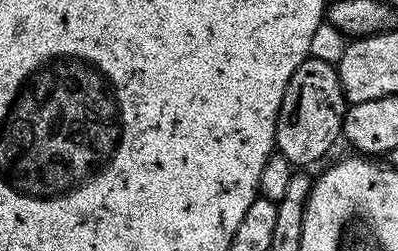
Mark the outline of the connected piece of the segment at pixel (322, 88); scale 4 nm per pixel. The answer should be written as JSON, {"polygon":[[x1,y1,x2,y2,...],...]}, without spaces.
{"polygon":[[308,56,307,60,301,63,301,67,293,71,293,79,289,79,289,87,285,87,285,95,281,99,279,122,275,128,275,149,295,167,311,167,307,165,321,160,334,147,335,140,338,142,343,132,343,117,349,104,343,94,338,68,332,62,330,65,315,56]]}

